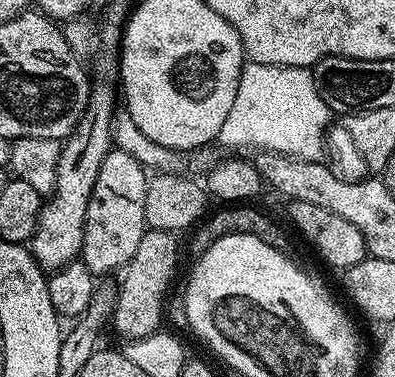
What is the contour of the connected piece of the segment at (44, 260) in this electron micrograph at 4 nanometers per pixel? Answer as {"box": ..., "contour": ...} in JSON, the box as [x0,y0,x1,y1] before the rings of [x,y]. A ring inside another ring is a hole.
{"box":[32,82,116,273],"contour":[[[95,82],[90,89],[88,103],[80,121],[74,127],[73,133],[67,135],[60,153],[60,161],[56,169],[56,189],[54,194],[43,202],[42,212],[38,218],[38,224],[34,230],[32,240],[32,252],[39,266],[47,272],[53,273],[65,263],[73,263],[82,254],[82,242],[84,241],[84,221],[88,213],[88,201],[92,197],[92,189],[96,185],[96,177],[100,173],[100,165],[104,165],[104,157],[114,147],[114,95],[116,99],[116,87],[110,83]]]}

